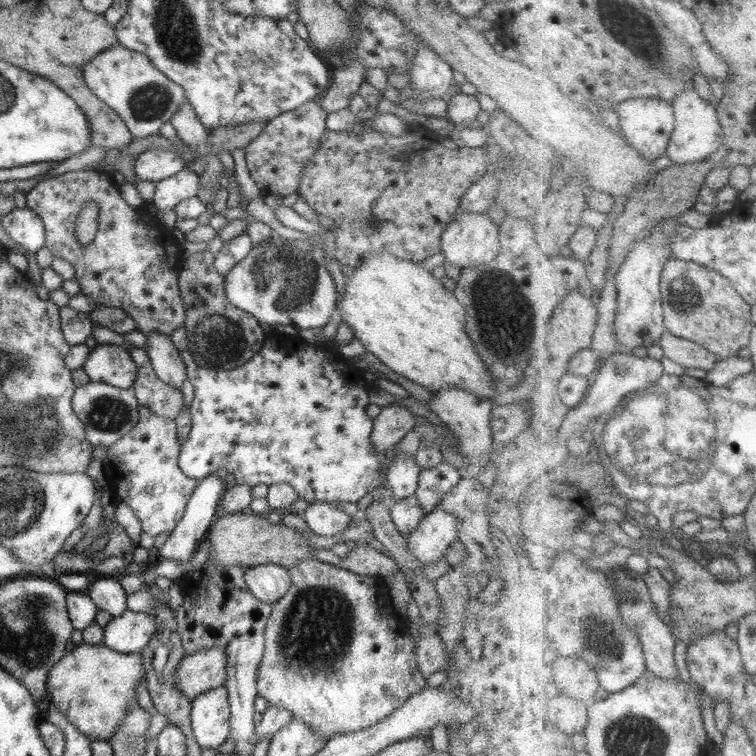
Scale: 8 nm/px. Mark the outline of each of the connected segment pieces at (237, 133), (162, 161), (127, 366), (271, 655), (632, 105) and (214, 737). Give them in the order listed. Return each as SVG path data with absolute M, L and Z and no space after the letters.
M246 122L238 126L222 126L210 131L208 141L212 153L218 153L222 149L232 152L236 147L246 148L251 140L254 140L265 128L267 122Z
M150 149L140 153L134 164L137 180L160 182L185 168L180 152Z
M98 343L82 369L91 382L118 389L131 389L137 377L137 367L128 350L114 344Z
M318 559L298 561L294 566L288 567L288 574L292 578L292 586L281 600L272 603L272 612L265 624L264 654L258 666L258 680L256 686L258 695L264 697L269 705L290 710L292 718L304 721L314 727L316 735L320 737L334 737L346 733L366 729L388 718L398 710L412 694L419 693L427 686L426 677L418 670L415 655L415 642L408 634L407 622L397 614L393 608L389 587L381 576L364 576L344 570L331 563L321 562Z
M638 98L621 102L615 109L620 112L620 126L624 126L626 136L630 142L642 150L642 154L650 160L657 160L660 156L669 154L670 142L677 129L677 114L672 101L661 98Z
M224 685L199 694L191 702L194 740L204 748L218 750L230 737L230 707Z

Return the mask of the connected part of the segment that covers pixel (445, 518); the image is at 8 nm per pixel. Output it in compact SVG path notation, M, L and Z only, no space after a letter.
M436 507L424 515L418 528L406 537L408 551L426 566L446 554L449 546L458 539L458 517L444 507Z

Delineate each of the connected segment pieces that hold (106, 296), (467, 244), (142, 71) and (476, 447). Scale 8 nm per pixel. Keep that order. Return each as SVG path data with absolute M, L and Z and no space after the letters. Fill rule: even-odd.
M85 168L69 171L41 181L26 195L26 207L33 210L42 219L45 228L45 247L58 258L64 258L75 269L75 279L82 286L82 295L93 298L98 305L119 308L127 312L136 323L137 331L144 335L164 334L170 337L172 332L183 328L186 317L184 301L178 288L178 272L182 266L183 239L175 229L165 227L156 215L152 215L143 206L139 210L126 204L120 196L120 190L108 174L101 170ZM88 204L98 204L98 230L90 243L82 245L74 235L74 226L78 212Z
M457 212L441 234L441 252L445 257L445 262L458 266L460 270L475 266L487 267L499 253L498 234L500 234L498 225L490 221L488 213Z
M120 43L86 61L82 74L94 95L122 118L133 138L143 139L159 134L162 126L171 120L180 106L188 102L186 89L158 70L146 55L136 53Z
M446 388L432 393L427 402L430 410L451 429L451 435L456 438L454 449L464 456L464 468L460 469L463 479L477 478L478 473L491 459L494 449L490 418L492 418L493 402L488 398L477 398L474 394L460 388Z

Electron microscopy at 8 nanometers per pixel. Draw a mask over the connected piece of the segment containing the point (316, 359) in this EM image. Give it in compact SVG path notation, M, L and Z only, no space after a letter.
M276 329L267 332L265 344L247 364L238 366L233 370L217 370L213 367L199 366L193 355L184 349L181 352L181 358L185 363L187 376L194 387L194 400L190 406L190 418L192 420L191 431L188 437L180 446L181 454L179 455L178 466L186 476L195 479L203 479L209 475L217 473L218 469L226 469L229 474L233 474L237 485L248 485L251 487L257 484L288 483L298 491L298 500L304 499L308 502L358 502L368 492L371 492L376 485L384 483L384 472L381 470L385 464L386 452L376 452L372 446L370 435L373 429L373 418L366 413L370 405L368 392L372 385L364 379L364 372L358 370L350 364L346 358L337 352L336 349L328 349L322 345L311 344L298 335L286 336L280 334Z

